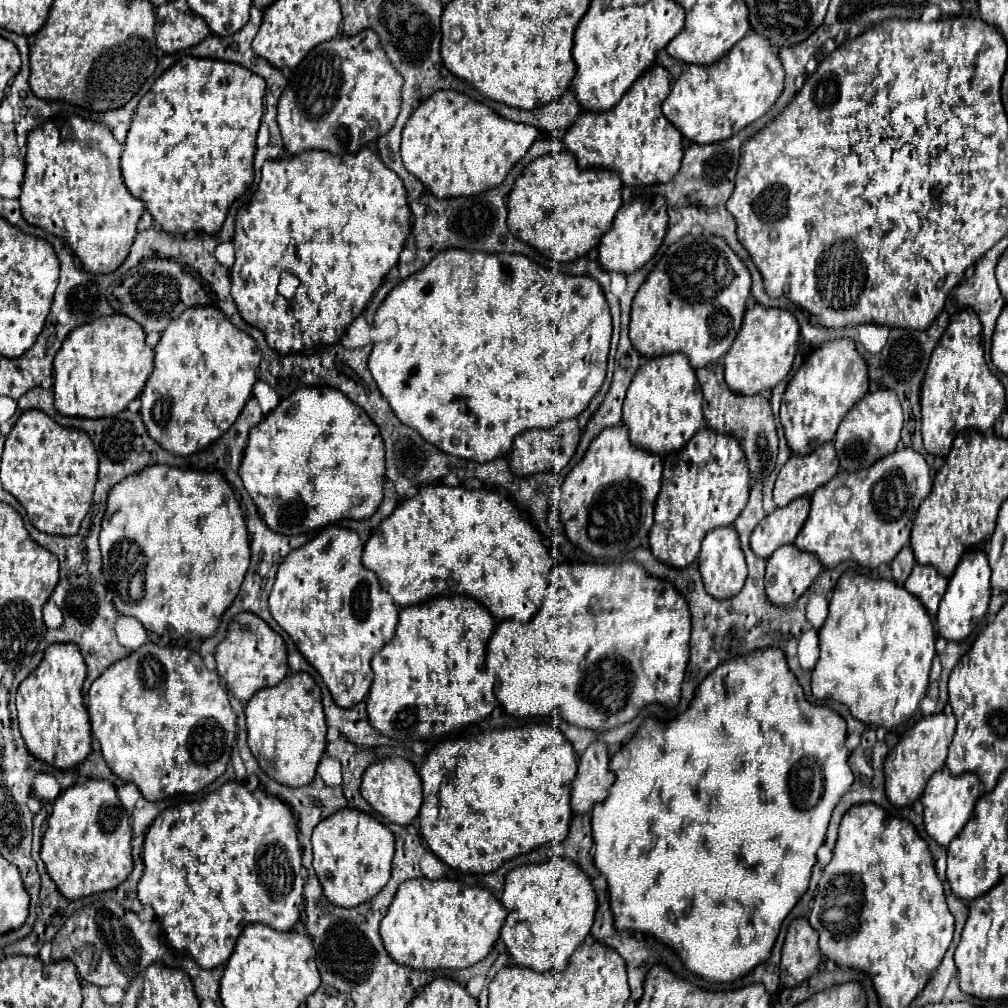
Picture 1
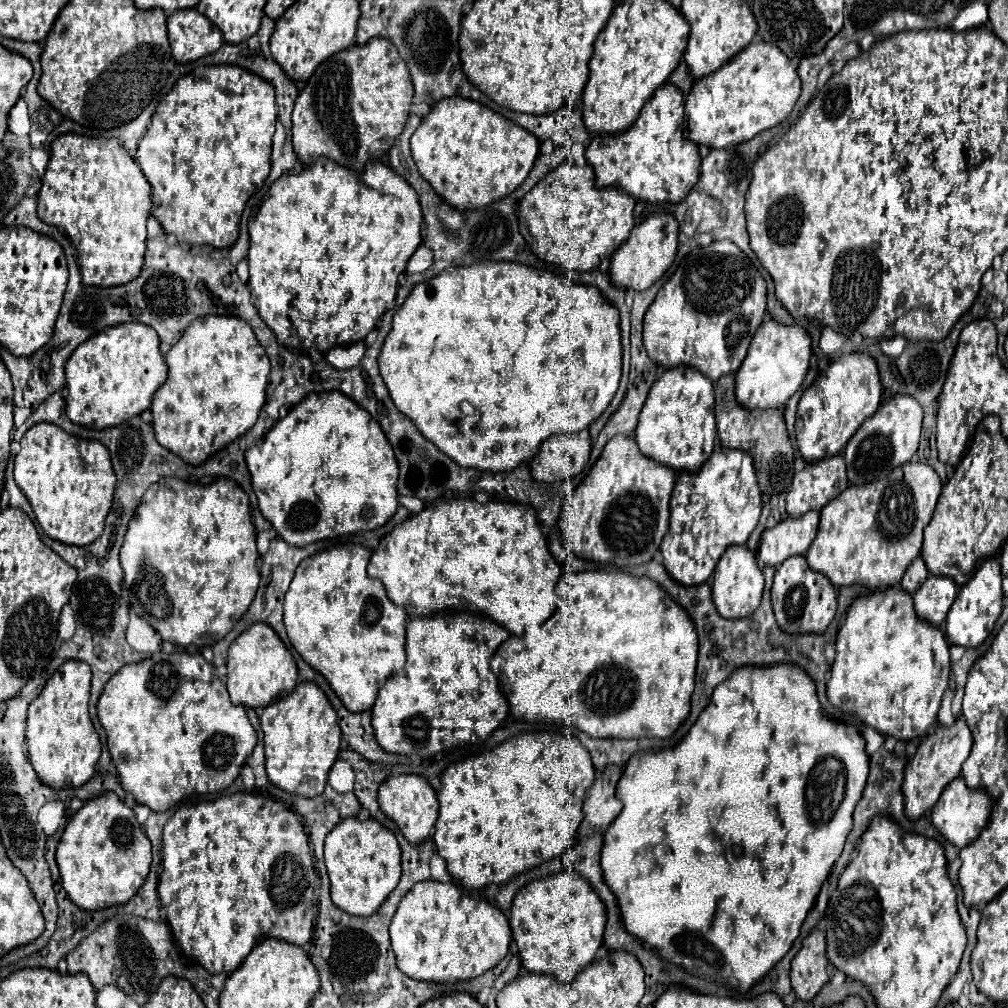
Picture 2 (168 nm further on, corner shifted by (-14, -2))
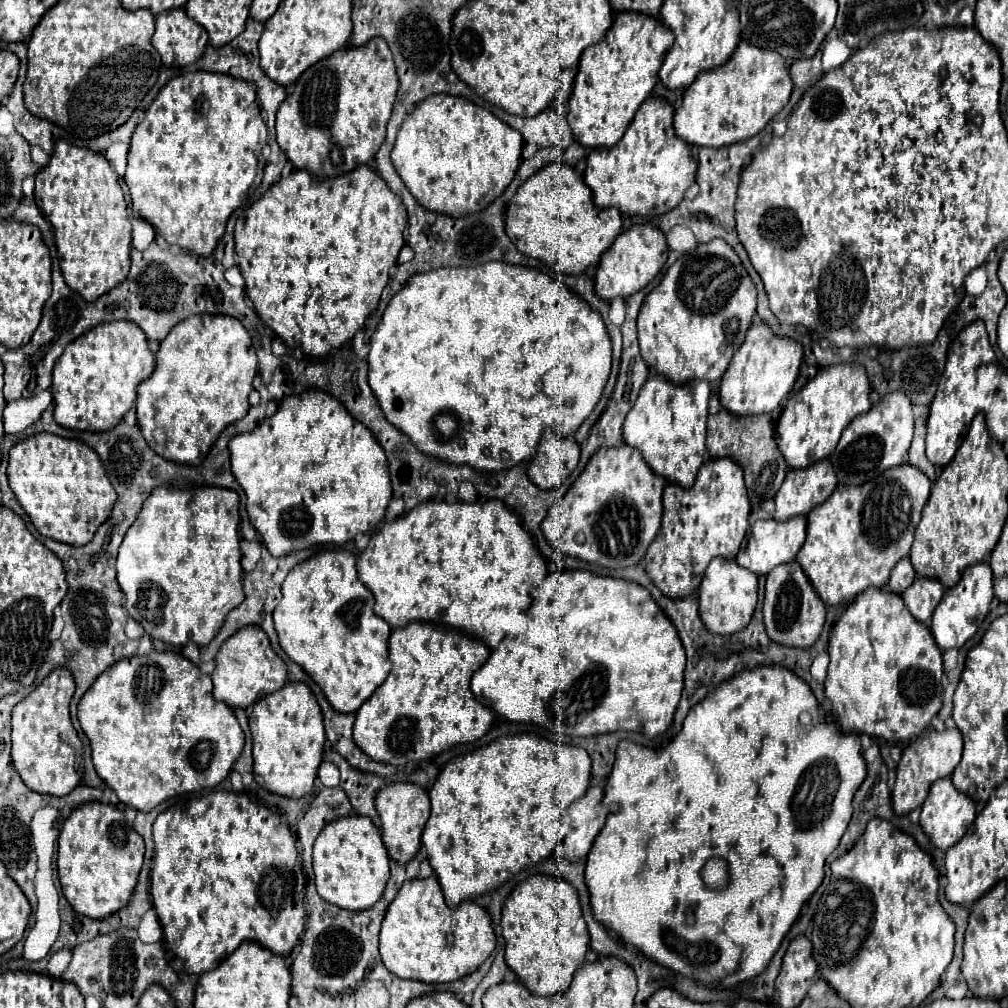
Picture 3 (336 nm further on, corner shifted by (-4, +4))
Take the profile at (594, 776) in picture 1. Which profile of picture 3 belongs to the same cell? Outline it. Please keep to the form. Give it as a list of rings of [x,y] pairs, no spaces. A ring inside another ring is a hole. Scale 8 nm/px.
[[[594,785],[586,795],[568,807],[568,815],[572,819],[572,831],[562,841],[562,853],[568,859],[586,857],[594,837],[606,823],[606,809],[602,805],[604,791]]]

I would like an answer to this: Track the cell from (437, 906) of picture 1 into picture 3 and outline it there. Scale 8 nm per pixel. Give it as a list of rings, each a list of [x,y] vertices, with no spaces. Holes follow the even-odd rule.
[[[432,875],[428,879],[406,881],[396,899],[388,905],[382,931],[380,931],[380,955],[384,965],[402,979],[418,979],[424,983],[450,983],[468,973],[474,973],[494,951],[496,935],[492,927],[492,917],[476,905],[474,901],[462,901],[458,907],[448,907],[440,889],[438,879]]]

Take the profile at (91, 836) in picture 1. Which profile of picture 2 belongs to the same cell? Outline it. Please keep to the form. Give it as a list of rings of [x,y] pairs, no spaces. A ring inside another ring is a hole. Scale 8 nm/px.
[[[106,793],[98,799],[86,801],[82,809],[70,817],[56,851],[56,861],[60,867],[62,889],[66,891],[66,895],[70,895],[70,899],[78,903],[78,907],[98,911],[114,905],[124,905],[138,893],[150,871],[152,845],[150,839],[144,835],[142,825],[136,821],[134,811],[126,807],[124,801],[116,797],[116,793]]]

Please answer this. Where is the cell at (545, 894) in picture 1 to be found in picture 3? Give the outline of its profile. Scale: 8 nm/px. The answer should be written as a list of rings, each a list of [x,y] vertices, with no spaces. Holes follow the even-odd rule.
[[[534,875],[508,895],[502,907],[502,935],[506,939],[506,963],[536,995],[558,995],[568,989],[574,971],[588,951],[588,927],[580,913],[576,889],[556,877]]]

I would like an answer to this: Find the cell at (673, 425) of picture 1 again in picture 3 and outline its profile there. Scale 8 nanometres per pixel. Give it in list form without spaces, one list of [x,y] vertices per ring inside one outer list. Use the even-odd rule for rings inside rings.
[[[652,375],[634,407],[624,421],[624,443],[636,447],[644,461],[670,483],[690,487],[704,463],[706,453],[706,415],[708,415],[708,381],[690,381],[676,385],[664,375]]]

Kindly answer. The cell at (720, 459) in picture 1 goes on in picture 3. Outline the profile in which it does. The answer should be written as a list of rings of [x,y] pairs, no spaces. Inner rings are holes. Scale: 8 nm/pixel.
[[[708,459],[696,475],[690,489],[668,483],[664,487],[664,515],[660,533],[646,553],[646,571],[652,583],[668,597],[678,599],[692,595],[714,557],[736,557],[748,531],[750,501],[742,469],[732,459]]]

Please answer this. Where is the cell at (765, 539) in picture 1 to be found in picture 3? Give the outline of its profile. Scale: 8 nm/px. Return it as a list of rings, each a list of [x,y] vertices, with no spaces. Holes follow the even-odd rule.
[[[796,517],[792,521],[782,523],[774,519],[762,519],[750,527],[746,535],[746,547],[736,555],[736,561],[756,575],[768,575],[776,565],[794,561],[796,553],[804,545],[804,539],[806,539],[806,517]]]

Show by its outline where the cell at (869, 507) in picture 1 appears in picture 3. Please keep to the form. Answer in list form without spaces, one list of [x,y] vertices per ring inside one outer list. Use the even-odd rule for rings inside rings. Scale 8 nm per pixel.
[[[904,463],[884,471],[880,477],[864,485],[838,485],[836,493],[832,493],[832,497],[828,497],[824,505],[818,505],[816,509],[812,509],[812,513],[808,513],[806,541],[798,551],[796,561],[826,605],[838,605],[844,599],[852,601],[864,589],[884,587],[888,583],[892,567],[910,553],[912,535],[920,521],[922,507],[930,497],[930,487],[930,479],[920,473],[920,469]]]

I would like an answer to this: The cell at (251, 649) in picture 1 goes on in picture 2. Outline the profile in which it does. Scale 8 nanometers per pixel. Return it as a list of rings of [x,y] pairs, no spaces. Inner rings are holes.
[[[254,623],[244,631],[228,651],[228,693],[234,705],[244,705],[244,707],[266,707],[290,691],[294,691],[298,683],[298,669],[294,663],[292,653],[286,649],[282,639],[274,633],[274,629],[266,623]]]

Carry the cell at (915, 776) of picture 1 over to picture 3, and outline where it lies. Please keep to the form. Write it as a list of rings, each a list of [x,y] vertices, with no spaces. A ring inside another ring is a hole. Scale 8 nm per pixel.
[[[956,727],[944,729],[944,731],[930,729],[922,737],[918,737],[914,743],[910,743],[904,749],[898,769],[896,769],[896,783],[892,789],[894,813],[908,815],[910,811],[918,809],[924,803],[930,785],[940,777],[948,777],[958,765],[960,757],[962,757],[962,733]]]

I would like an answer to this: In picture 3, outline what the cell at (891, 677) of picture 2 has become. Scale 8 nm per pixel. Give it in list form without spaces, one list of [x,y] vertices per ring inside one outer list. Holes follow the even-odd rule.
[[[870,587],[860,593],[834,623],[828,643],[830,665],[824,683],[824,695],[832,703],[844,733],[866,733],[886,741],[910,741],[920,735],[930,719],[942,707],[942,651],[936,645],[932,631],[916,621],[900,595]]]

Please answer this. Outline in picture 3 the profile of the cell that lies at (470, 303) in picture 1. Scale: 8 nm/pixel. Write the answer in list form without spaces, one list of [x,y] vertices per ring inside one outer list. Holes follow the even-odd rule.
[[[490,261],[484,265],[476,267],[440,267],[428,273],[416,273],[408,279],[408,283],[390,299],[382,321],[378,323],[372,339],[370,339],[370,353],[368,353],[368,383],[386,415],[386,419],[404,431],[414,445],[432,457],[444,459],[448,463],[460,463],[460,465],[470,465],[474,469],[482,471],[502,471],[510,469],[516,463],[530,459],[536,453],[536,445],[542,437],[544,429],[554,429],[560,437],[570,437],[576,433],[576,429],[582,425],[582,421],[594,411],[596,403],[600,401],[600,395],[606,387],[608,375],[610,375],[610,359],[612,359],[612,339],[608,337],[608,329],[600,317],[590,305],[584,305],[576,293],[554,281],[552,277],[540,273],[538,269],[532,267],[518,267],[518,265],[508,265],[502,261]],[[440,413],[450,413],[458,427],[456,431],[448,437],[442,439],[436,433],[434,419]]]

